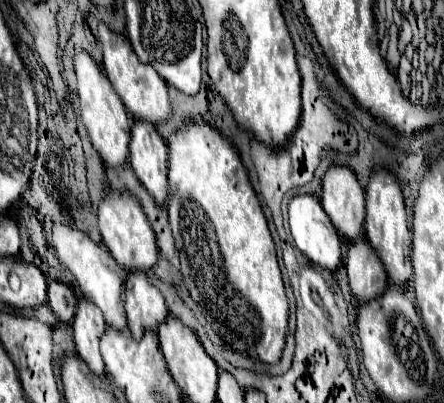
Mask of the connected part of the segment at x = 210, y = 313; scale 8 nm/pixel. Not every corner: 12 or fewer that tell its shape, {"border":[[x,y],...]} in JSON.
{"border":[[169,144],[183,280],[215,332],[275,364],[287,296],[237,148]]}

